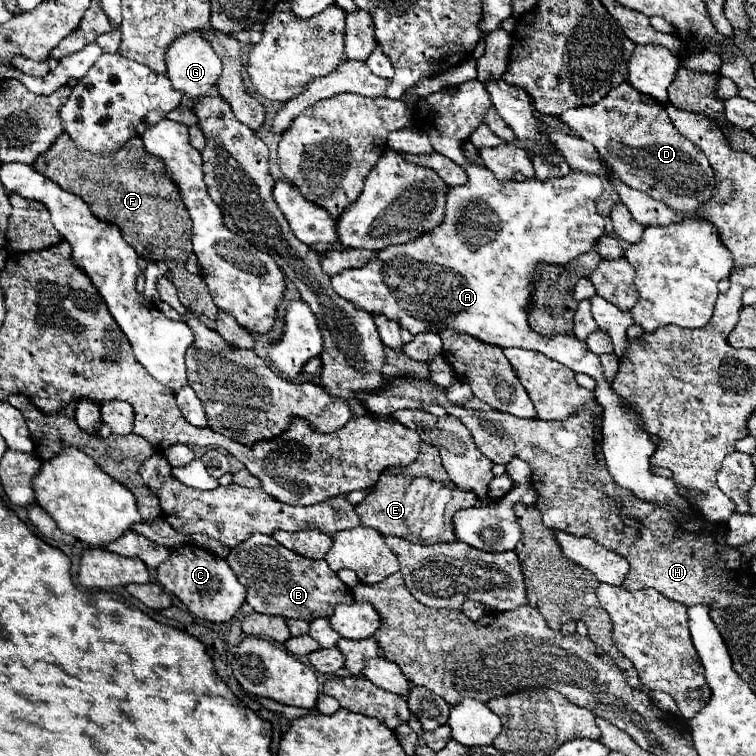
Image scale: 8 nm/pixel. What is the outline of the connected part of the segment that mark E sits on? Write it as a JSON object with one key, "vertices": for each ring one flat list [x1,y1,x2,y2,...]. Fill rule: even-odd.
{"vertices":[[422,442,418,458,410,466,388,468,388,472,380,474,378,482,370,488,368,496,362,500,362,504,356,506,356,514,360,516,360,522,364,526,378,530,382,536,398,536,414,544,436,544,456,540,452,528,452,514,460,508,470,508,474,504,478,504,476,494,454,488,454,484,446,476,438,448],[422,520,426,524,442,524,442,526,424,526]]}

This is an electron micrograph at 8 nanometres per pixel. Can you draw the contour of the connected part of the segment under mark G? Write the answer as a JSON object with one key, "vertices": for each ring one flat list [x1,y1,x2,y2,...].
{"vertices":[[186,32,186,34,178,36,166,52,166,66,168,66,166,76,170,78,172,86,178,92,182,92,184,96,188,96,190,100,204,98,208,94,208,90,216,84,216,80,222,72,222,60,216,56,216,52,208,44,208,40,204,40,200,36,200,32]]}

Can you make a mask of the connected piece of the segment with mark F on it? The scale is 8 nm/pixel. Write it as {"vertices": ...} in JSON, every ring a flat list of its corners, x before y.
{"vertices":[[60,134,56,142,34,160,34,168,60,184,64,190,78,194,90,206,96,218,116,222,124,240,148,262,164,262,172,282,178,288,178,298,192,312,202,312,208,318,216,318,218,308,202,280,202,276,188,274,186,258,192,254,190,242,190,216,182,204,176,186,168,180,162,160,150,156,140,138,128,140,118,152,100,156,88,150,76,148,66,134]]}

